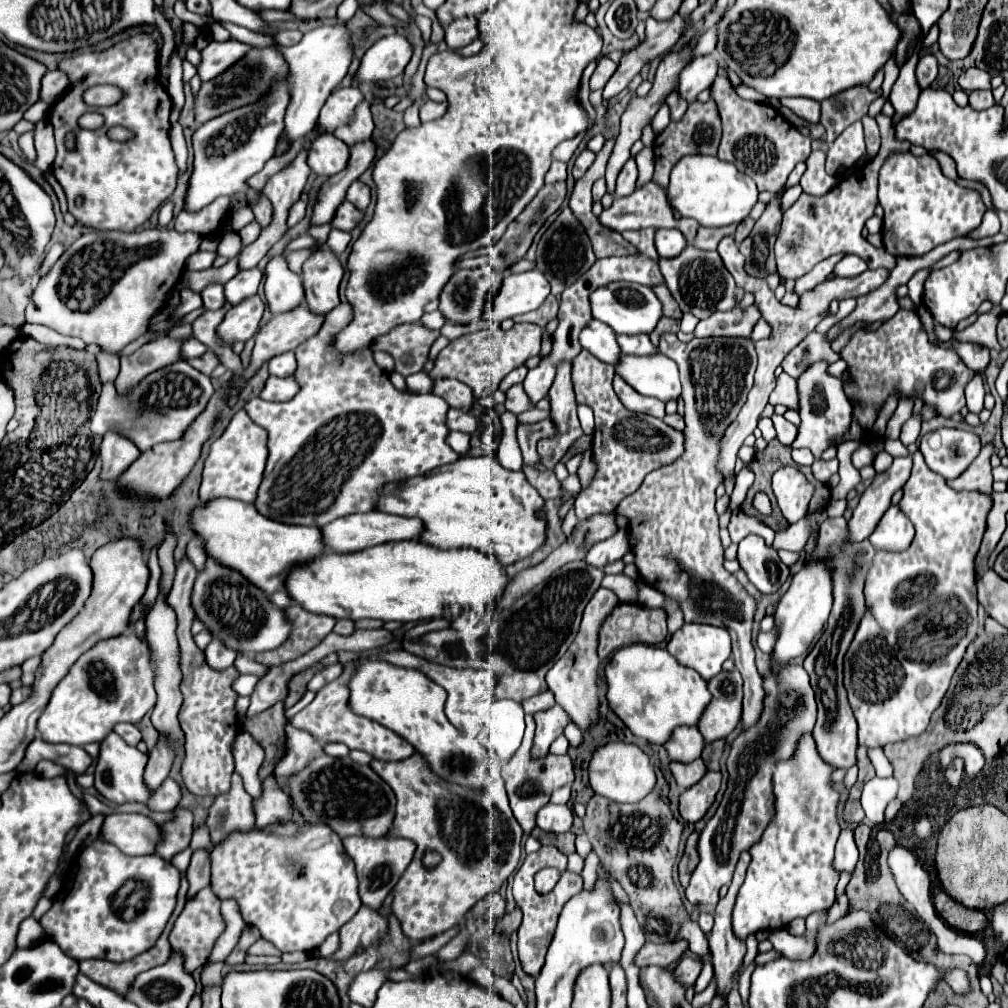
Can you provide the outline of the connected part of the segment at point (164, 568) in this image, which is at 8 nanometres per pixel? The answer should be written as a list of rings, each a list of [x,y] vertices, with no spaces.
[[[167,523],[165,540],[158,550],[159,565],[161,567],[161,579],[159,588],[164,592],[169,592],[175,575],[175,563],[173,552],[177,544],[177,537],[170,531]]]

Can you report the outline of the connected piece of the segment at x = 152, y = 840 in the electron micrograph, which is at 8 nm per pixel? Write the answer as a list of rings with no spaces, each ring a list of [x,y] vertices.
[[[110,814],[104,818],[100,838],[118,846],[128,856],[152,854],[158,838],[158,824],[144,814]]]

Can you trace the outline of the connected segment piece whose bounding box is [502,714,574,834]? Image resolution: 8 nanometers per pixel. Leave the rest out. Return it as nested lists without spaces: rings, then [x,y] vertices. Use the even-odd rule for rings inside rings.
[[[526,714],[526,734],[524,734],[522,746],[516,750],[512,760],[502,766],[502,778],[506,782],[510,808],[516,816],[516,820],[520,822],[520,826],[524,828],[524,834],[530,834],[530,830],[534,829],[536,814],[542,806],[546,806],[550,802],[552,792],[574,782],[574,770],[572,770],[570,756],[554,756],[554,754],[548,754],[548,756],[542,756],[542,758],[532,756],[534,730],[536,730],[534,718],[530,714]]]

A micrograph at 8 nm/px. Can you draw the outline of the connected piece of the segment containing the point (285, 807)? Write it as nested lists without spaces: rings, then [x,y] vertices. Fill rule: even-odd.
[[[274,776],[262,780],[262,794],[254,798],[252,806],[256,814],[256,826],[268,826],[270,822],[278,822],[278,818],[290,818],[288,796],[276,786]]]

